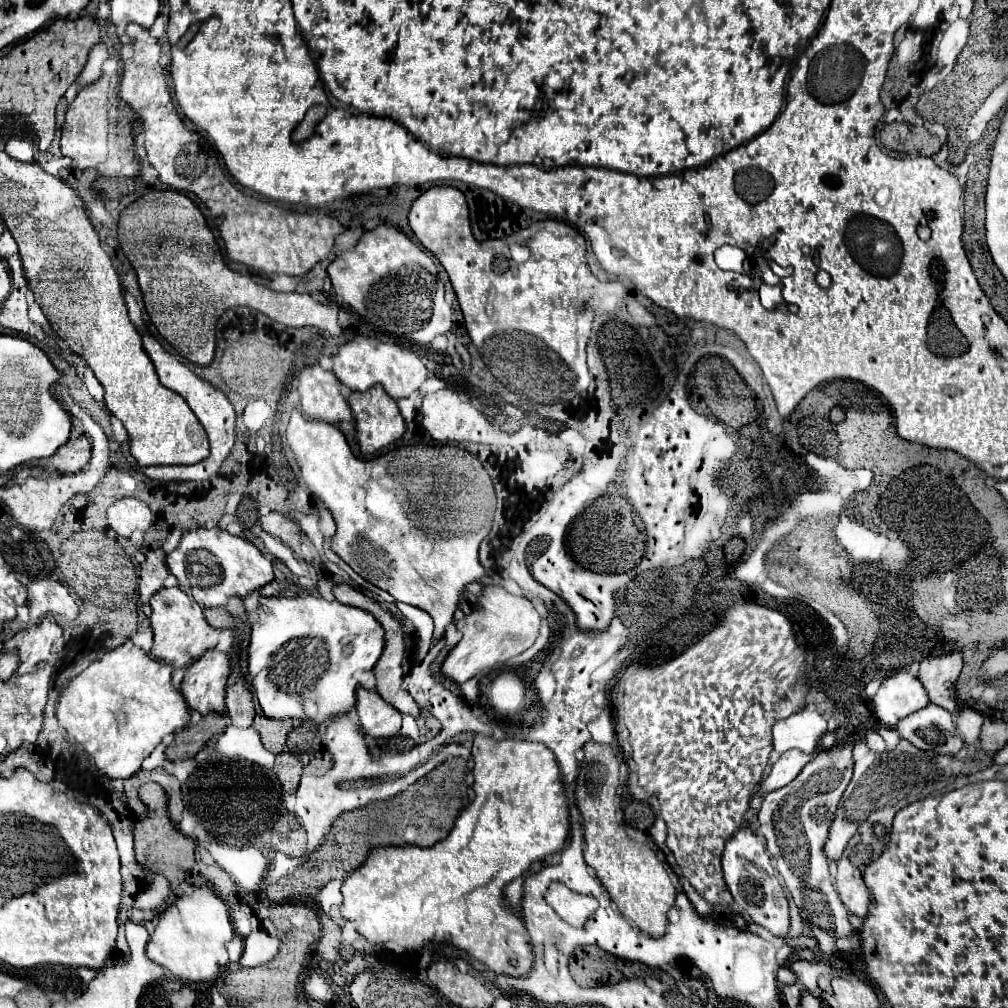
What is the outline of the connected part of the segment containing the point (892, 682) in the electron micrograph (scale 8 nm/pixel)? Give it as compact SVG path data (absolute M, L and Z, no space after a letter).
M897 670L883 680L871 702L877 719L893 728L901 718L925 708L929 696L915 674Z

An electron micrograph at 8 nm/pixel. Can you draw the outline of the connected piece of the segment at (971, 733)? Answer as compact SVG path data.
M963 708L957 716L957 730L961 732L961 736L965 738L967 744L977 744L979 742L979 734L981 734L981 726L983 726L983 716L973 710L973 708Z

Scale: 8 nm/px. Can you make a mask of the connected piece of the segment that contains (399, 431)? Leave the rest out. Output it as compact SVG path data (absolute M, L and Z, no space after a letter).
M373 386L365 392L353 392L349 398L349 406L351 406L353 418L355 418L357 442L359 442L359 448L363 454L373 454L403 436L405 420L397 408L397 402L391 396L387 396L381 386Z

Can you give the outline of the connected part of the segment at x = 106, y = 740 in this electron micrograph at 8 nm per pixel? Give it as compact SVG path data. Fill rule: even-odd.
M127 640L107 650L101 658L93 660L83 672L69 680L57 702L57 720L61 728L65 728L67 734L71 734L87 750L97 768L101 768L109 778L125 780L141 768L141 762L161 744L165 736L185 728L191 720L191 710L183 694L171 684L171 672L173 668L169 664L151 658L147 652Z

